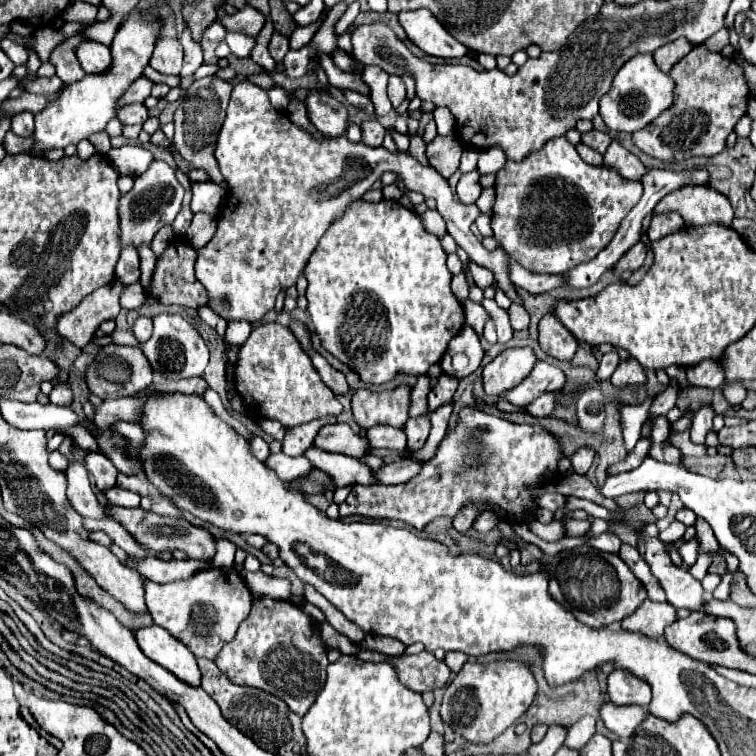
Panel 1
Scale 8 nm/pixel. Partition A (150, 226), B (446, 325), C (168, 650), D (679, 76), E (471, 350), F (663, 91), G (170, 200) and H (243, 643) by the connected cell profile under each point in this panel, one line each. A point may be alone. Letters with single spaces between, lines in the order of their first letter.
A G
B
C
D
E
F
H

